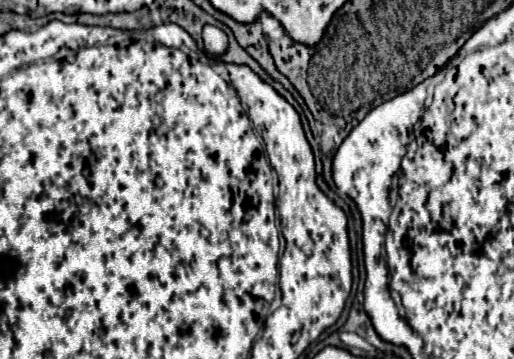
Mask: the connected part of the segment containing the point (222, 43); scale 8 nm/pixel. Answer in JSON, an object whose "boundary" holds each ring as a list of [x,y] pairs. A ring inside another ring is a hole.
{"boundary":[[[206,25],[203,28],[202,39],[205,50],[212,55],[224,55],[228,49],[228,37],[218,27]]]}

